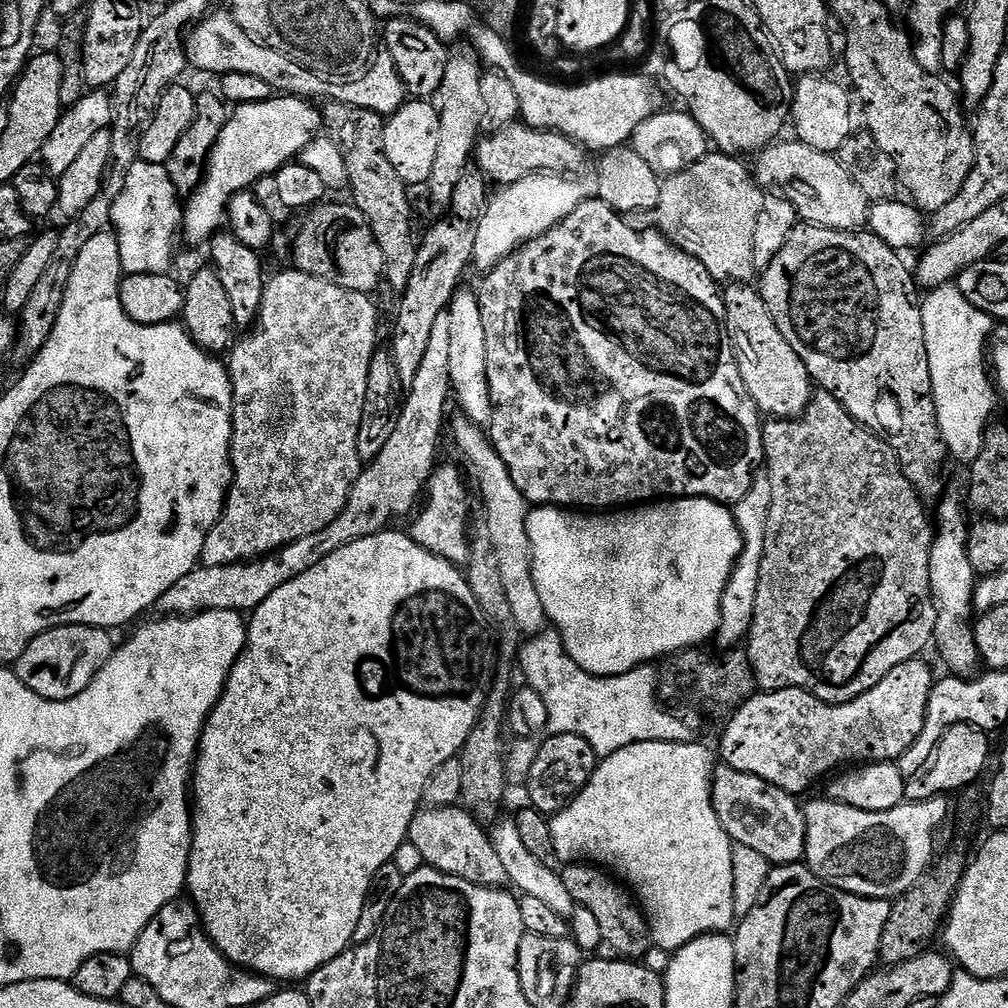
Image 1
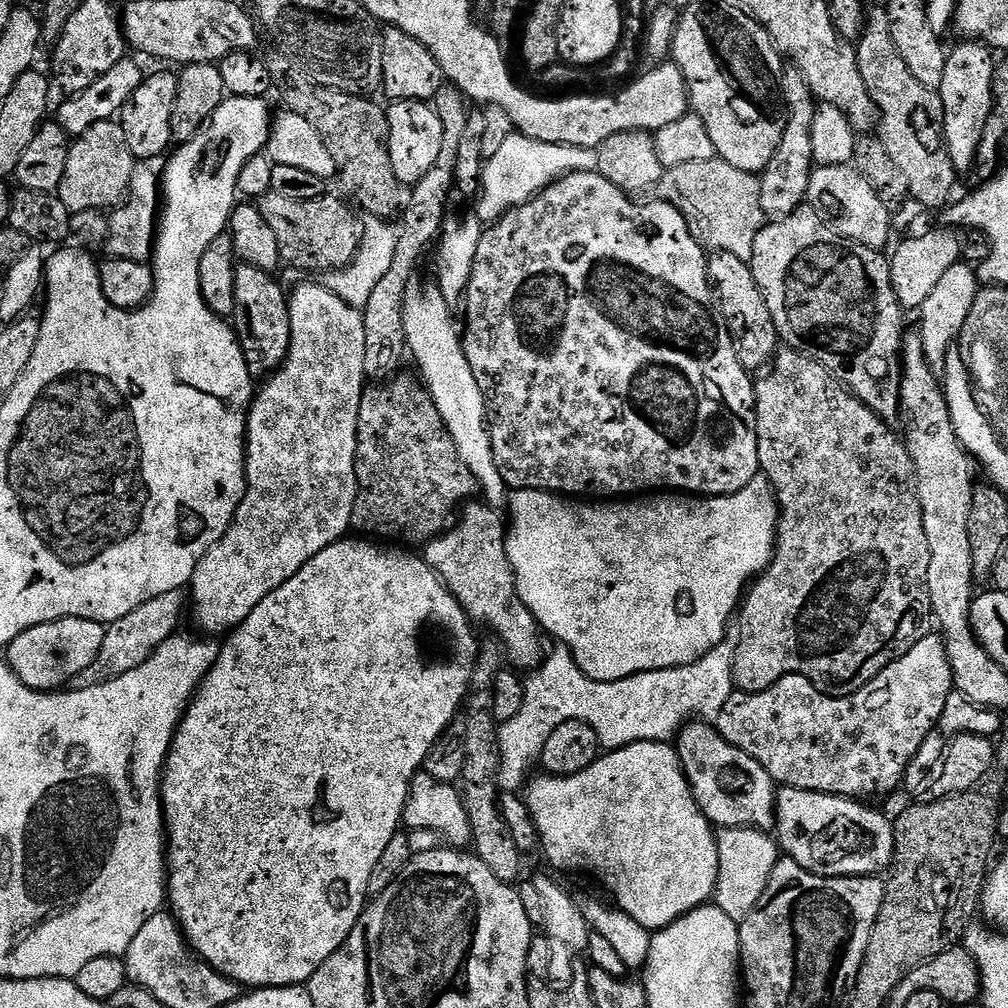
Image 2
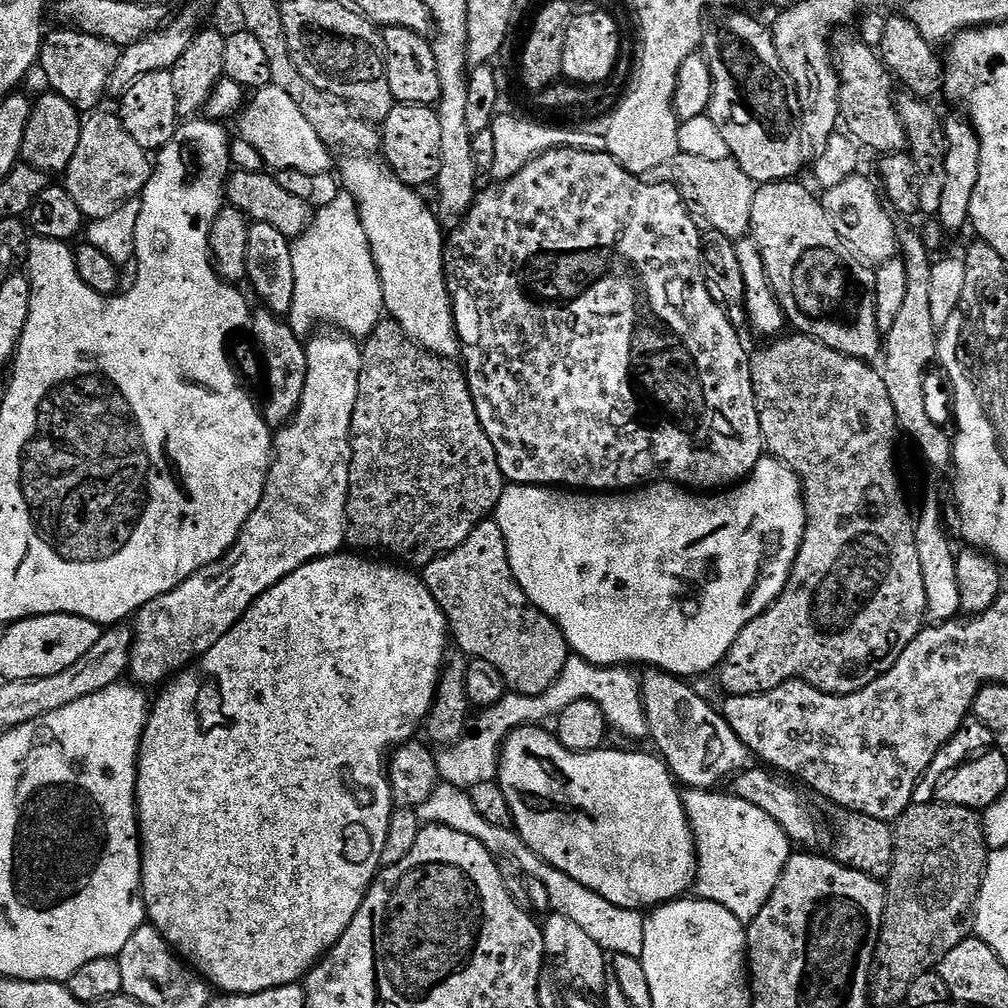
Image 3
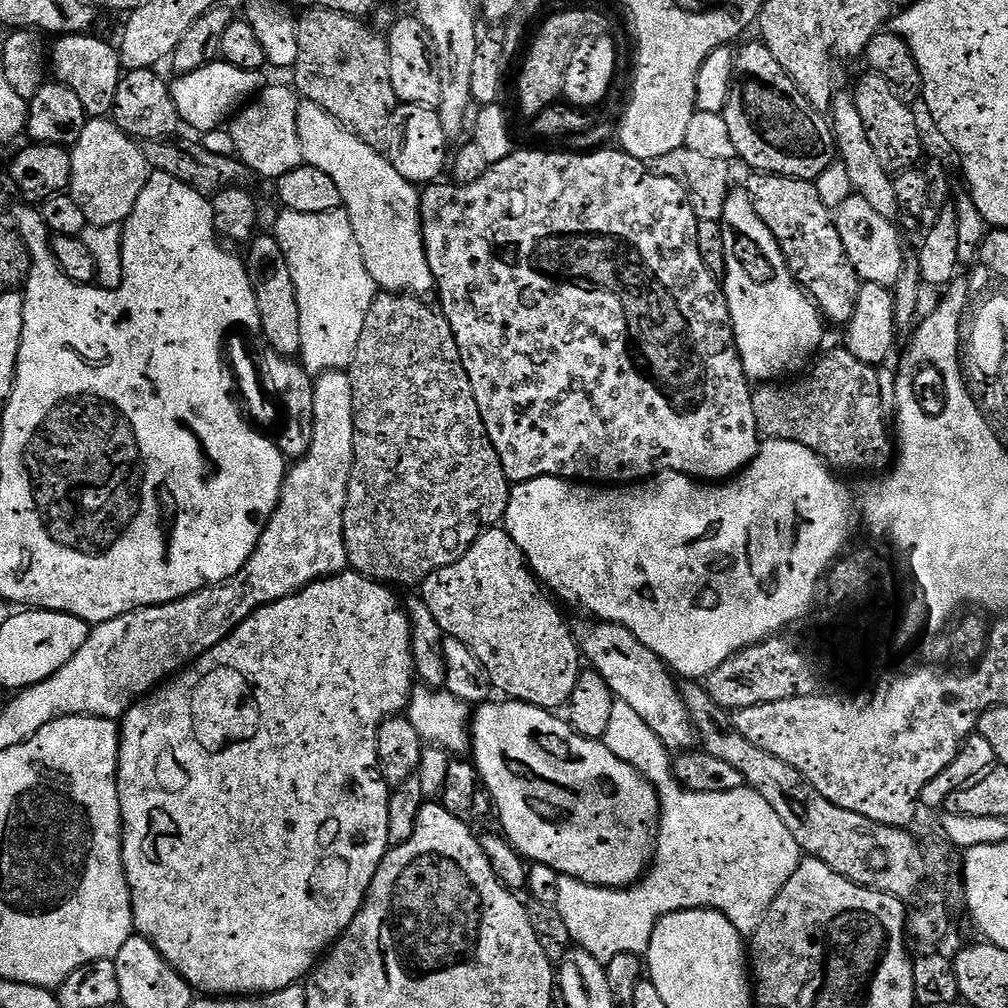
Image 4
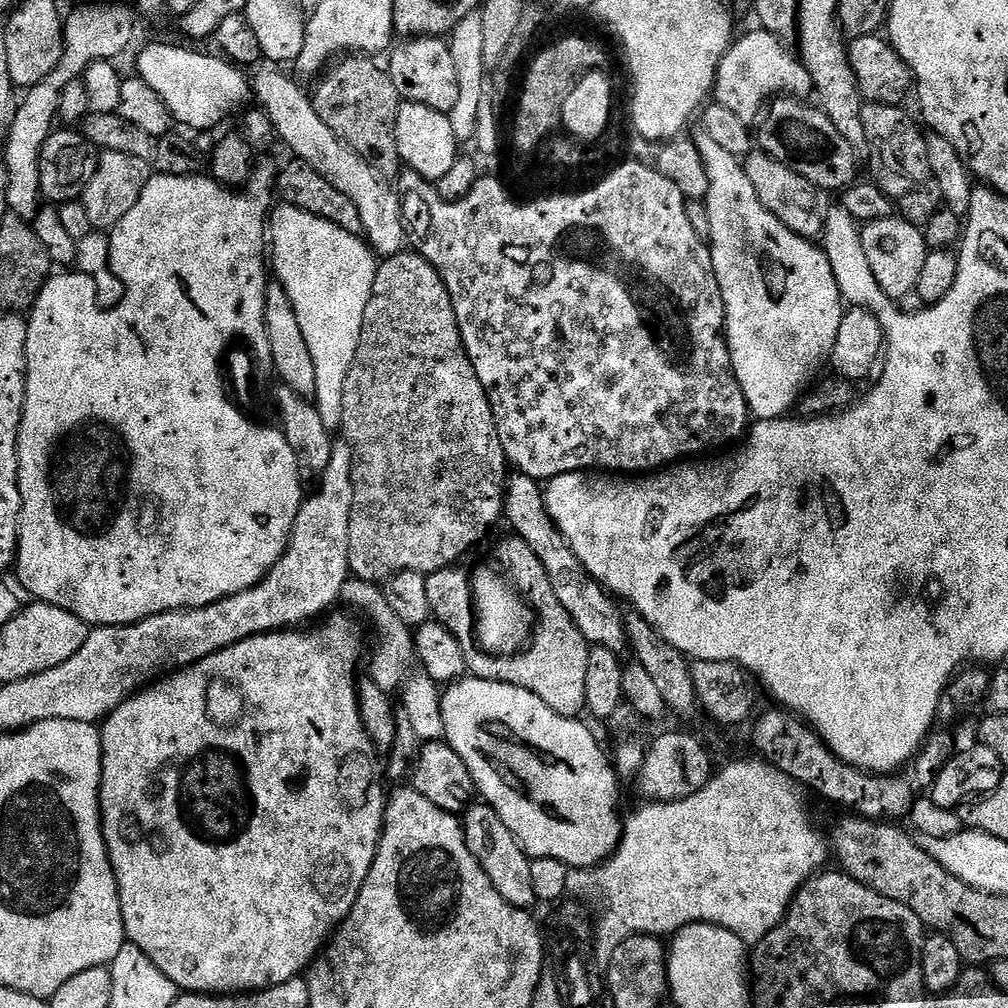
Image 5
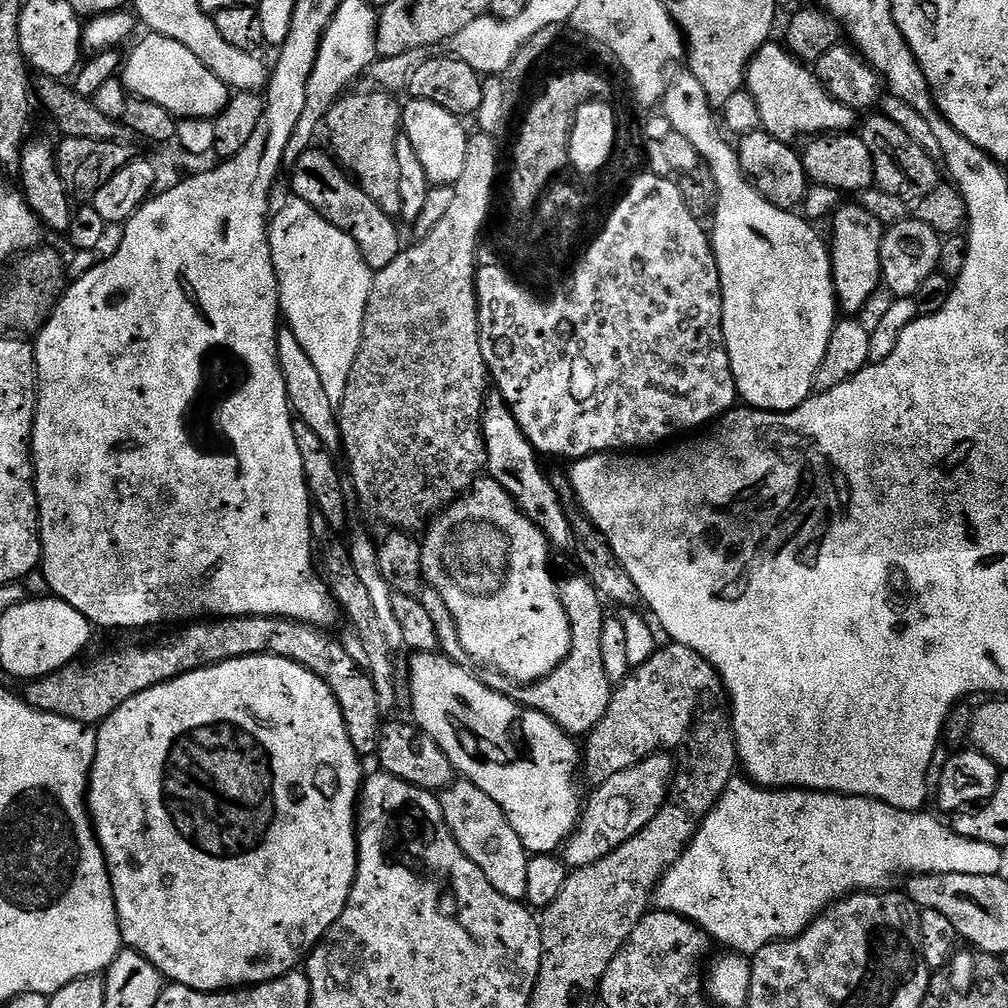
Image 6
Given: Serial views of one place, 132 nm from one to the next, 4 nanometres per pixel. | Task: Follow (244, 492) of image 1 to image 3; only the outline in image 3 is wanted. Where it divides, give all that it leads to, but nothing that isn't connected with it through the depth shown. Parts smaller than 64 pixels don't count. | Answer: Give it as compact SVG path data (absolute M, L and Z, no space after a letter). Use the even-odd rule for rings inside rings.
M321 334L313 335L311 339L307 341L308 373L306 374L306 390L302 390L302 402L298 406L296 417L294 417L285 428L281 428L275 433L274 459L270 467L268 467L264 497L262 498L262 502L258 502L258 510L254 510L254 514L250 514L250 518L246 522L246 526L238 534L234 546L221 560L205 568L199 568L194 575L186 578L186 582L182 582L173 592L167 592L158 598L154 598L146 606L142 606L139 612L136 613L134 617L132 657L128 663L128 672L130 673L131 679L135 681L137 685L157 684L157 686L160 686L169 678L183 672L188 665L196 663L200 657L204 656L206 650L210 650L210 646L214 646L214 642L221 640L223 636L244 617L244 611L266 590L270 590L275 584L282 582L282 578L294 574L294 570L298 570L303 564L308 564L312 560L322 560L326 556L337 555L337 553L343 549L340 547L345 547L348 487L350 486L350 462L352 461L352 441L350 437L352 434L352 415L354 414L356 399L358 398L358 382L360 381L360 371L362 370L362 358L360 357L362 348L361 345L350 336L343 334L328 334L332 336L320 335Z

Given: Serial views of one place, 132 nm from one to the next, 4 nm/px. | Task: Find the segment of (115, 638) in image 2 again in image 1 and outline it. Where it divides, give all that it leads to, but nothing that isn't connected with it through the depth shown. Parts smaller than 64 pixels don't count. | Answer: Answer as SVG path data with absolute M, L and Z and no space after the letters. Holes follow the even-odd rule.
M442 313L433 325L416 376L407 387L397 425L382 452L361 471L360 477L354 482L342 514L338 514L338 518L334 518L326 530L318 530L318 534L310 534L310 538L298 538L298 542L290 542L279 552L239 564L197 566L190 570L190 574L178 578L178 582L170 586L166 594L162 594L159 611L174 616L194 616L210 608L251 613L252 609L266 602L266 598L270 598L278 586L286 586L286 582L298 578L298 574L310 570L310 566L318 566L318 562L334 554L334 550L372 536L375 532L383 532L391 525L388 524L391 520L409 511L410 514L436 467L436 446L444 424L446 404L452 394L450 380L449 321L447 313Z

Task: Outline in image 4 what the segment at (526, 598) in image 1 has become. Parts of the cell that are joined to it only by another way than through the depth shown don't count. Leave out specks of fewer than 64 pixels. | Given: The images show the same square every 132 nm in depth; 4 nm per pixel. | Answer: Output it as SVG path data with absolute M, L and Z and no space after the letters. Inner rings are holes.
M301 99L297 128L300 131L303 163L314 170L322 170L334 181L340 191L340 203L343 211L348 213L354 226L354 238L358 238L358 250L362 250L362 262L366 262L366 270L376 283L377 289L386 292L411 294L421 298L427 297L436 287L436 279L430 270L430 262L424 249L424 235L420 221L420 192L417 185L411 184L388 160L383 151L371 148L362 138L355 136L345 124L339 124L322 106Z

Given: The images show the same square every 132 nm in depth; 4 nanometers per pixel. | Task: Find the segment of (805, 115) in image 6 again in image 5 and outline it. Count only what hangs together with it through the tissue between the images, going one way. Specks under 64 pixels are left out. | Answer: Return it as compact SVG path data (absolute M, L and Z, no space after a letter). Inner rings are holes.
M763 30L748 32L729 48L716 71L715 103L738 114L749 126L761 119L766 102L781 96L808 98L813 95L812 79L804 61L795 51L788 52L789 45L774 34Z

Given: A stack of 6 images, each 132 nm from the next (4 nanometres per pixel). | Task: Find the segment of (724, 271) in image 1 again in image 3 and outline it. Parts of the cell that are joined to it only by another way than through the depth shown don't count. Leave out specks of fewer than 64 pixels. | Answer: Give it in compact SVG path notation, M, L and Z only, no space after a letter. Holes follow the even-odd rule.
M679 151L674 158L662 162L662 166L646 170L642 178L647 184L669 184L677 188L697 228L726 234L734 241L749 235L752 226L750 206L754 206L758 185L736 165L735 160L713 162L711 158L694 158L694 154Z

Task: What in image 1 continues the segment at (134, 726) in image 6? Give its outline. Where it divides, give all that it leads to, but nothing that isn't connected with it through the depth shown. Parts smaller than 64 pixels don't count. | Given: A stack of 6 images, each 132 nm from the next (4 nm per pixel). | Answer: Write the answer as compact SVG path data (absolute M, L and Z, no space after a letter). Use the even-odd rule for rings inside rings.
M392 531L375 532L372 536L362 538L358 542L350 542L346 546L334 550L334 554L322 558L322 562L318 562L318 566L310 566L310 570L306 570L302 574L298 574L298 578L286 582L286 586L278 586L278 590L274 590L274 594L270 594L270 598L266 598L266 602L262 602L252 609L250 619L247 621L248 641L240 652L238 662L230 670L228 680L224 684L224 692L220 695L220 701L212 707L212 713L208 716L208 721L204 723L204 733L200 735L200 746L196 749L196 762L192 769L192 783L190 785L192 849L188 859L186 892L192 903L196 905L196 911L200 913L200 922L204 931L208 933L214 946L223 952L224 957L237 968L246 968L249 972L254 972L257 976L266 976L273 982L279 982L279 980L307 981L308 977L313 976L322 966L326 966L334 958L338 958L353 947L354 932L361 917L363 902L366 901L371 879L374 878L374 874L377 873L380 866L394 860L396 852L406 843L408 827L421 807L426 782L430 782L430 774L434 774L434 770L438 770L438 766L442 766L442 762L455 760L459 757L460 751L464 749L466 738L470 738L470 730L478 722L480 712L484 708L488 689L492 687L492 674L498 648L494 643L494 633L488 619L482 614L482 606L478 606L478 598L474 598L474 593L470 591L467 575L457 565L442 559L438 554L434 554L422 546L418 546L418 542L414 542L407 531Z

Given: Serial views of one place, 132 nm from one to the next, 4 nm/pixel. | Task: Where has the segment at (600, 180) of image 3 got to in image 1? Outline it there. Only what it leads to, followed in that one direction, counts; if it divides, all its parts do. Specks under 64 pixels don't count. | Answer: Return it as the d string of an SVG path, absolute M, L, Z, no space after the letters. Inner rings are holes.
M599 198L584 200L570 213L565 220L546 230L544 236L535 236L527 240L516 251L510 253L504 260L495 261L492 268L484 276L484 281L478 287L483 329L486 334L486 378L489 379L490 402L492 403L492 421L490 423L490 441L496 453L506 462L510 470L510 478L514 478L514 486L522 490L524 499L532 506L567 506L572 510L612 510L617 506L636 506L641 502L652 502L657 498L687 498L703 496L706 500L716 500L725 506L734 506L752 488L752 481L757 479L756 463L759 465L764 458L764 434L762 431L762 413L746 390L746 382L742 382L742 374L736 365L736 351L728 337L728 329L724 327L724 297L721 285L708 273L706 266L698 262L690 254L670 243L663 232L636 233L627 224L625 217L616 212Z

